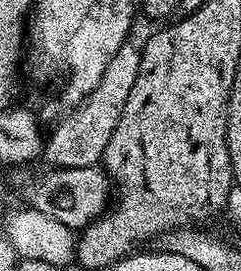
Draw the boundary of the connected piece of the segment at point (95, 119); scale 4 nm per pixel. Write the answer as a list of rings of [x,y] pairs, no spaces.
[[[138,16],[131,21],[130,34],[126,43],[112,56],[108,68],[104,68],[104,76],[100,76],[100,84],[92,88],[92,92],[83,102],[69,111],[70,114],[54,130],[54,135],[44,142],[44,158],[54,168],[88,168],[101,163],[104,152],[108,148],[108,140],[112,140],[112,132],[116,132],[116,124],[120,124],[120,116],[124,112],[124,104],[128,104],[128,92],[132,92],[132,84],[136,84],[136,76],[140,72],[142,50],[150,39],[152,26],[145,17]]]

